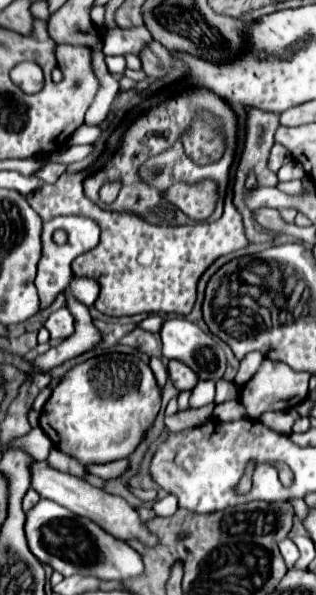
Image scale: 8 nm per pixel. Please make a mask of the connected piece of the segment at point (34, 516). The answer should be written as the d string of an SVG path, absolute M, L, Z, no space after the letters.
M40 499L28 513L26 513L26 537L30 551L54 571L62 573L64 577L80 573L92 575L98 579L128 579L138 577L144 571L144 563L138 551L134 551L128 543L112 537L100 525L86 517L78 517L66 507Z

